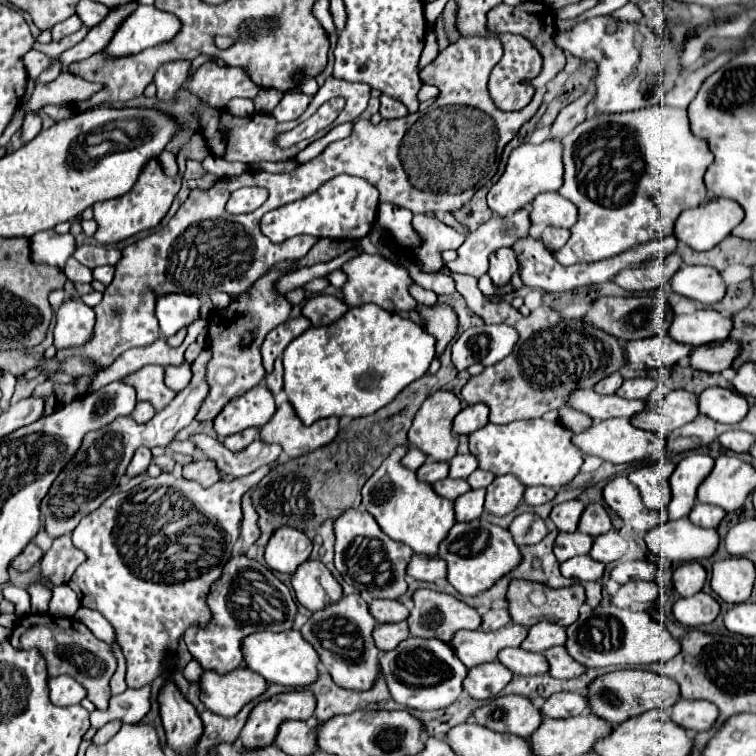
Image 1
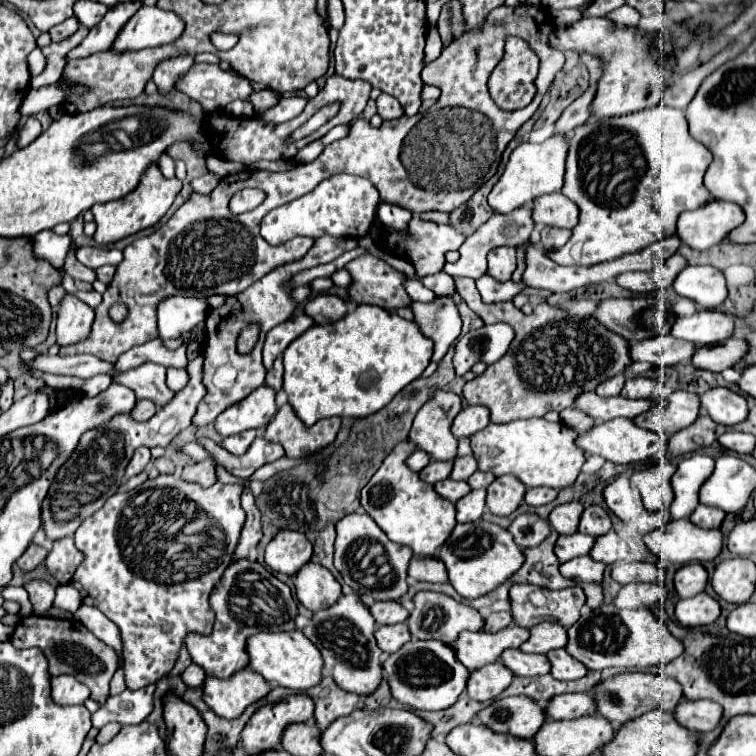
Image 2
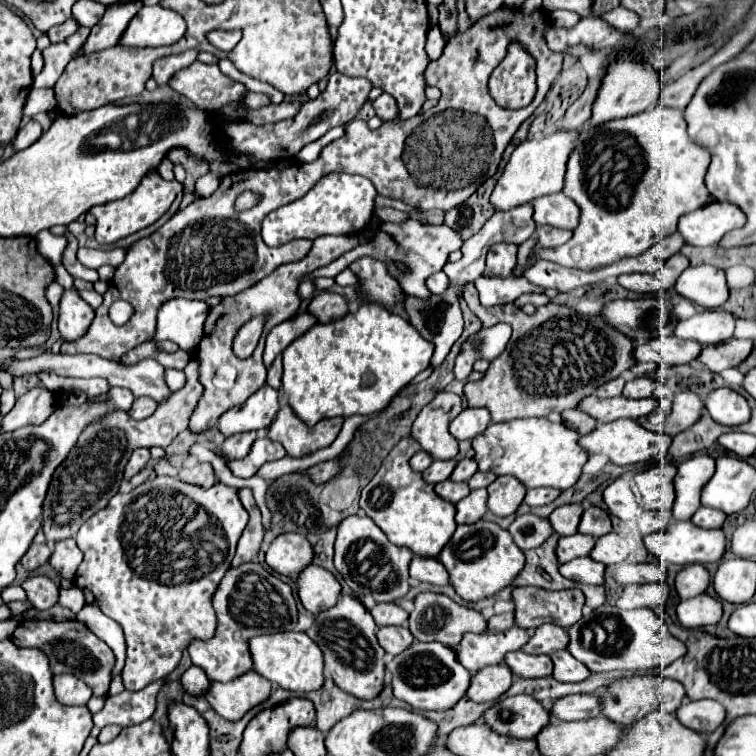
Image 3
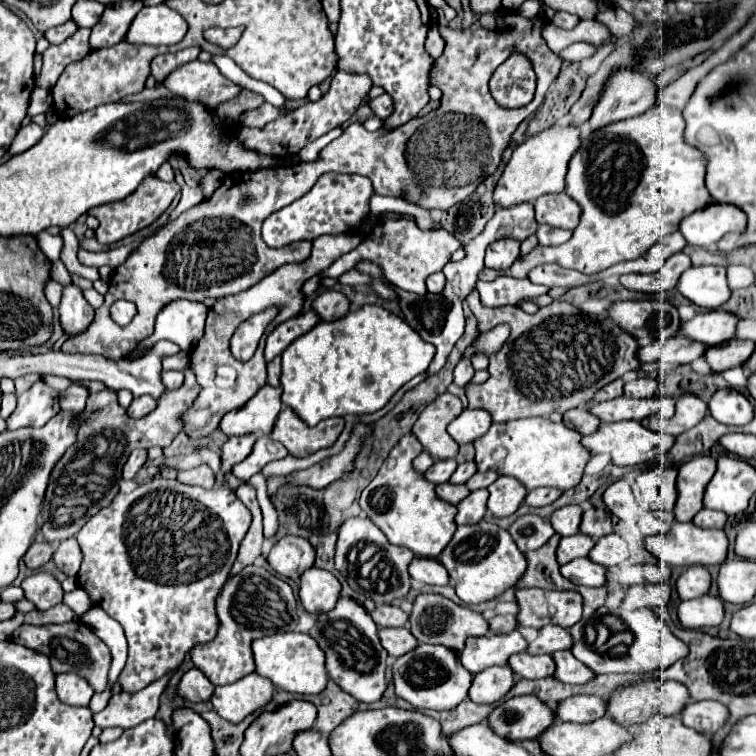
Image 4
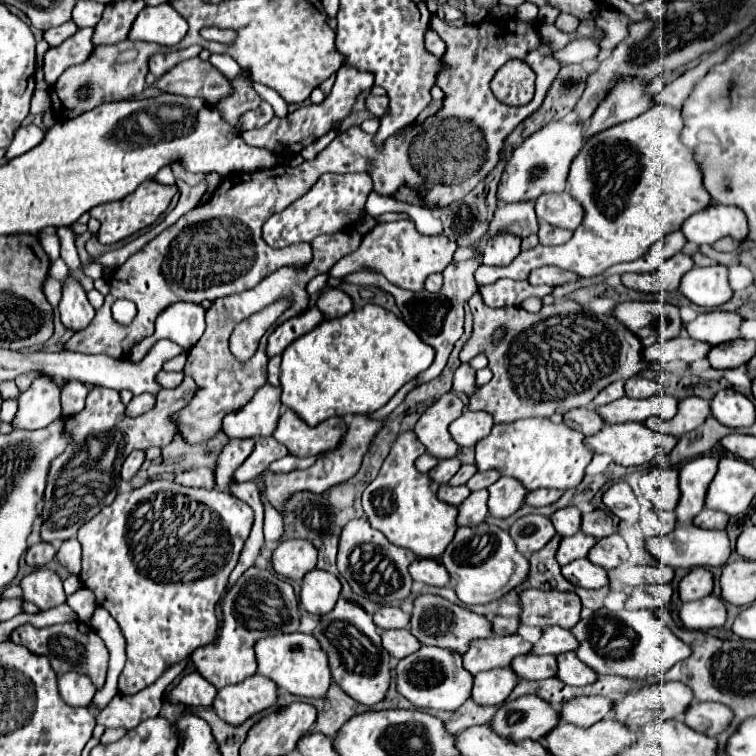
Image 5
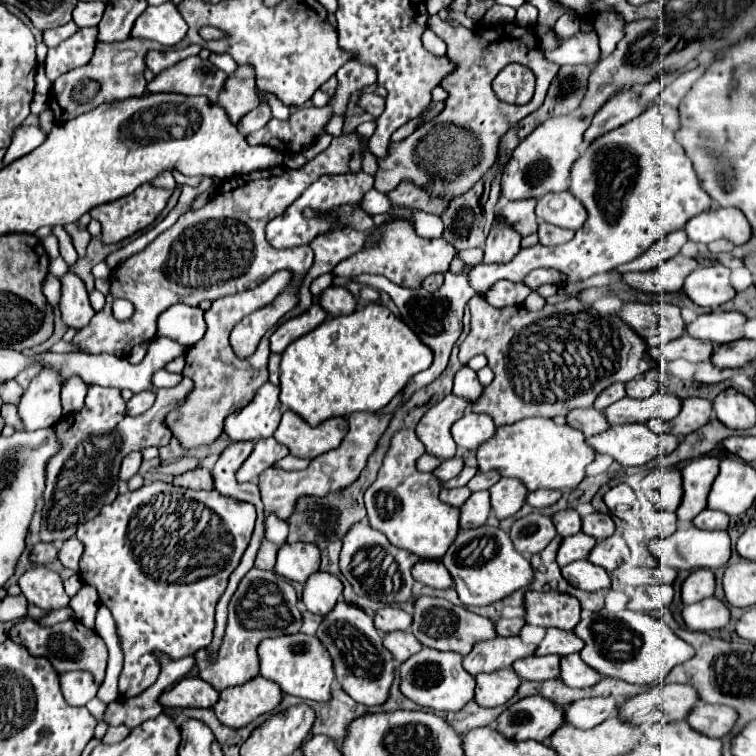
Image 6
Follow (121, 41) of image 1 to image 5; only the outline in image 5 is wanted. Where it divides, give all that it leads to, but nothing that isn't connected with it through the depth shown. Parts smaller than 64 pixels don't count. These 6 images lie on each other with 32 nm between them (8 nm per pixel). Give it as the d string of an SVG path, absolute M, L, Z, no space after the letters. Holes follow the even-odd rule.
M146 6L134 20L128 40L134 42L156 42L162 46L178 44L188 32L186 20L170 6Z

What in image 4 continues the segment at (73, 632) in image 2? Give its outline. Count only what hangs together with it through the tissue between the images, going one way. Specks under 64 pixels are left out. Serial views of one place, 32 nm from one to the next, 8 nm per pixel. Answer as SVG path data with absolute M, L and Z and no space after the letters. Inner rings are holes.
M72 620L66 624L44 624L44 626L34 626L34 624L22 624L14 634L12 640L20 646L38 650L50 658L50 666L54 674L62 672L74 672L88 680L92 684L94 692L104 692L108 688L108 670L112 664L112 654L108 646L82 622Z

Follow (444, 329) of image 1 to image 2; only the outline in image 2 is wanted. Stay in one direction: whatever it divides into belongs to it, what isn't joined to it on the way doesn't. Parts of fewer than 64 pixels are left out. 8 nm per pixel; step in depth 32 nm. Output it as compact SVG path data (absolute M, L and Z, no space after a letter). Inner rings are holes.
M436 298L430 304L414 302L412 312L416 316L416 324L424 336L434 340L434 362L446 354L446 350L456 342L460 336L460 316L450 298Z

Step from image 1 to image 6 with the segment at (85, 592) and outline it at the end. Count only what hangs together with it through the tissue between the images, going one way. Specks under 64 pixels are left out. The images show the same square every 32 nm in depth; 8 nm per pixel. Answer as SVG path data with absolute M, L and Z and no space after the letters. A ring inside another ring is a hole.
M152 482L134 492L118 494L98 516L78 528L78 540L84 544L80 578L98 590L98 602L112 612L122 640L124 668L120 672L120 696L138 696L156 682L160 674L156 652L180 660L180 656L190 656L212 642L216 602L224 594L228 576L248 546L254 522L254 506L228 498L218 490L190 490L168 482Z

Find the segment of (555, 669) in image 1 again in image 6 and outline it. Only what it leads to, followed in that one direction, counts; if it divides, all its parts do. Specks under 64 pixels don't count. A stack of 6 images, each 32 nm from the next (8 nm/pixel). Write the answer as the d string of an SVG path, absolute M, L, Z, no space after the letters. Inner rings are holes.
M572 654L560 658L560 680L572 688L586 688L594 686L600 680L600 674L584 664L578 654Z

